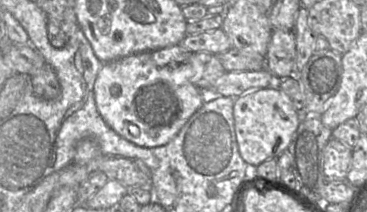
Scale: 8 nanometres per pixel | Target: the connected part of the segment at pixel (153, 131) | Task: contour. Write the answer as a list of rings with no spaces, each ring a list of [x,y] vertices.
[[[180,43],[104,63],[93,90],[105,123],[138,146],[157,147],[171,141],[204,103],[202,90],[192,82],[191,54]]]

